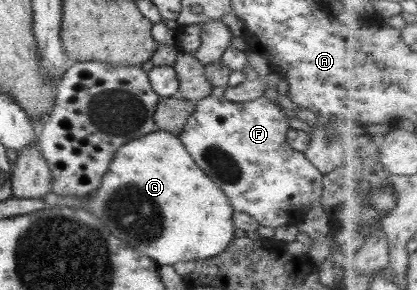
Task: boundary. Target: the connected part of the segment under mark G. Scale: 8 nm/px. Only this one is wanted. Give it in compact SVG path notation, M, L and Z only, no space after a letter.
M164 130L120 146L100 184L80 206L86 206L112 236L148 256L158 267L214 257L234 239L228 199L198 168L178 137Z

